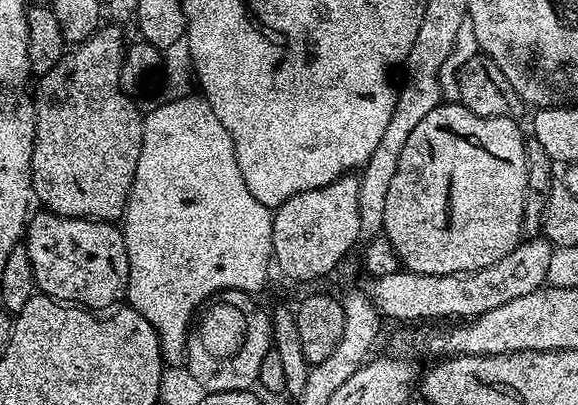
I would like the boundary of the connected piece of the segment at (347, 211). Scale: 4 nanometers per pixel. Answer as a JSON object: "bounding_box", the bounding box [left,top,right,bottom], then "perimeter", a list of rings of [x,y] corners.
{"bounding_box":[271,176,361,282],"perimeter":[[[344,176],[333,180],[333,184],[325,184],[321,188],[313,188],[309,192],[301,192],[297,196],[293,196],[289,200],[285,200],[285,204],[274,207],[273,217],[271,219],[271,253],[273,255],[274,265],[279,266],[279,270],[287,278],[292,278],[295,282],[315,282],[318,278],[323,278],[326,274],[331,274],[339,266],[339,261],[350,252],[355,246],[355,241],[361,238],[361,216],[359,215],[359,180],[355,176]]]}

